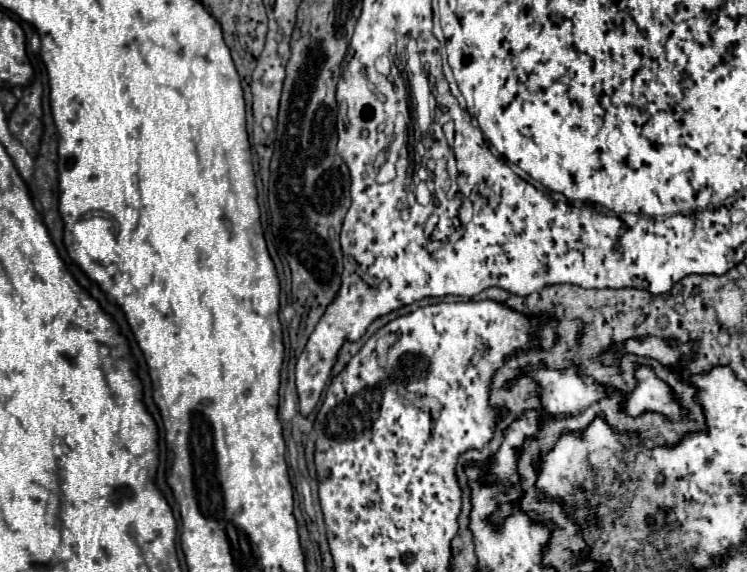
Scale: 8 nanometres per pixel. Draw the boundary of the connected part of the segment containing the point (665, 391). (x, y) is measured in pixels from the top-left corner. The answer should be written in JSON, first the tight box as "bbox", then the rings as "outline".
{"bbox":[624,367,684,421],"outline":[[[638,367],[636,377],[640,383],[638,383],[636,391],[632,393],[632,399],[624,407],[628,415],[636,417],[644,411],[660,411],[672,421],[676,421],[684,415],[678,401],[672,397],[670,387],[664,381],[656,379],[648,367]]]}

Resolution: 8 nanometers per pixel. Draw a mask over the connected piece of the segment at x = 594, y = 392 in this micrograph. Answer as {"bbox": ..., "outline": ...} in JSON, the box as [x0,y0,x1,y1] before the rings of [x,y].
{"bbox":[530,365,604,413],"outline":[[[542,365],[532,367],[530,375],[538,381],[548,413],[580,413],[590,403],[604,397],[604,387],[586,383],[576,375],[576,369],[548,371]]]}

